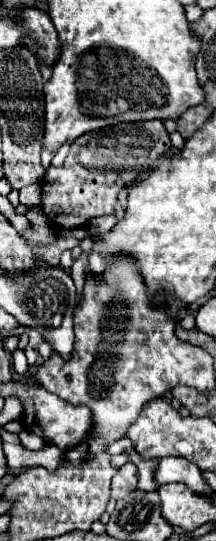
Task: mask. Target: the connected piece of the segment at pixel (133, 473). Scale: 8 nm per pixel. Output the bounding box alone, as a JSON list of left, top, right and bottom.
[112,461,138,501]

